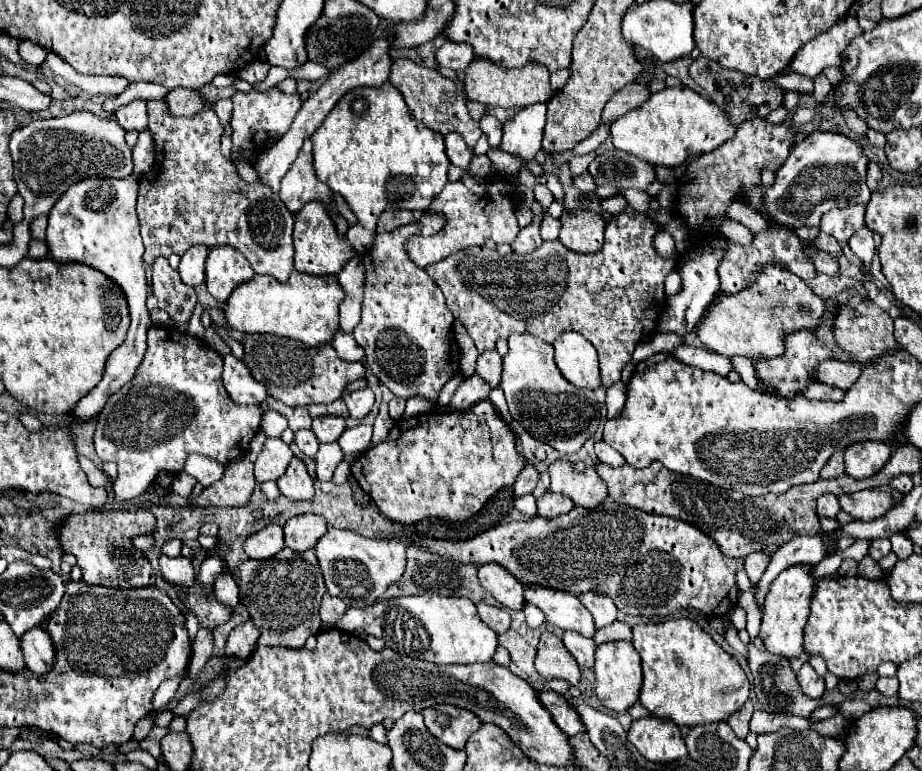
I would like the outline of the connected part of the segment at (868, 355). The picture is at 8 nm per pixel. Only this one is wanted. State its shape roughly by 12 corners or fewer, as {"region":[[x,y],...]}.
{"region":[[867,297],[841,305],[833,333],[863,367],[895,347],[893,319]]}

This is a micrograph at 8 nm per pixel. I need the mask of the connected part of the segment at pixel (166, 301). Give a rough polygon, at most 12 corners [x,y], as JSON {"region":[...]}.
{"region":[[157,257],[151,291],[177,327],[189,323],[197,303],[165,257]]}

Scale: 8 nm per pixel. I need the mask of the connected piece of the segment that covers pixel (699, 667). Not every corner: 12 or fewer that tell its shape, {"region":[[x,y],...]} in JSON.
{"region":[[691,619],[635,625],[639,701],[687,727],[749,699],[741,665]]}

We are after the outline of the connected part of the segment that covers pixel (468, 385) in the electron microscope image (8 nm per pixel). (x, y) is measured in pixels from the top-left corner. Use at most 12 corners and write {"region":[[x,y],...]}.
{"region":[[475,373],[457,387],[449,407],[467,411],[491,387]]}

